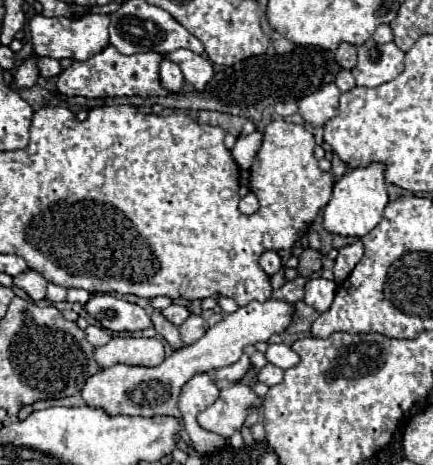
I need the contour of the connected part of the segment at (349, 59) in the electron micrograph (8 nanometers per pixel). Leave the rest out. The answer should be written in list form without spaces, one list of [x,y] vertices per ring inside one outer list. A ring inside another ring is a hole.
[[[340,43],[340,47],[336,49],[336,61],[340,63],[340,67],[352,69],[356,65],[356,47],[350,43]]]

